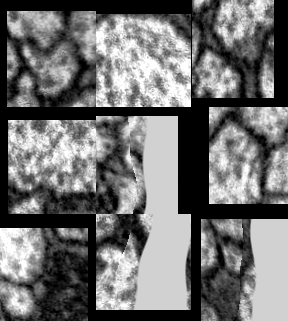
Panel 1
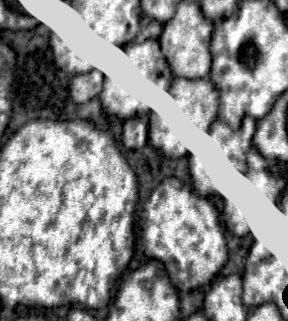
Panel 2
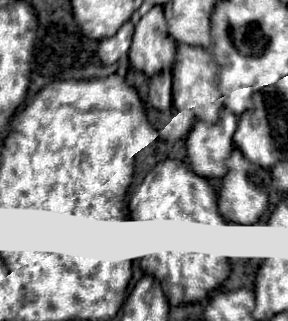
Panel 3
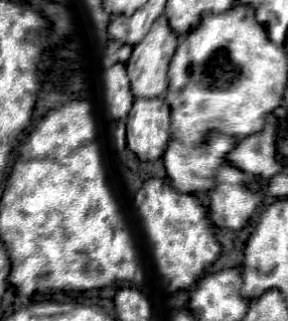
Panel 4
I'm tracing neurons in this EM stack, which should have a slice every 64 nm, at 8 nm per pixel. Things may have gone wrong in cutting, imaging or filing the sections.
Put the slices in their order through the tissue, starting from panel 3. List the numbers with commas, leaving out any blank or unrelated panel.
3, 4, 2, 1

